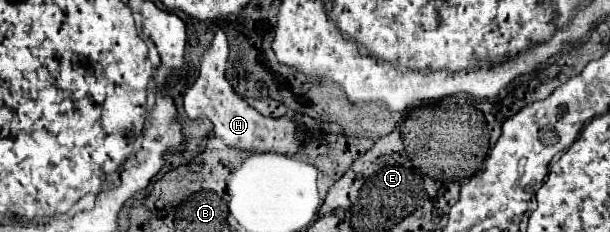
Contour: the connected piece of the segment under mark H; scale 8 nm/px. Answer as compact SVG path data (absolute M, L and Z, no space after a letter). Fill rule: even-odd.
M216 31L212 39L212 47L202 57L200 75L194 81L194 85L188 89L188 93L184 95L184 109L188 117L190 119L208 117L214 123L214 133L228 147L242 149L242 151L274 151L274 153L294 155L304 145L304 139L298 133L300 123L294 121L292 117L278 117L278 119L264 117L256 109L252 109L246 101L242 101L224 77L226 59L228 59L226 35L222 31Z

